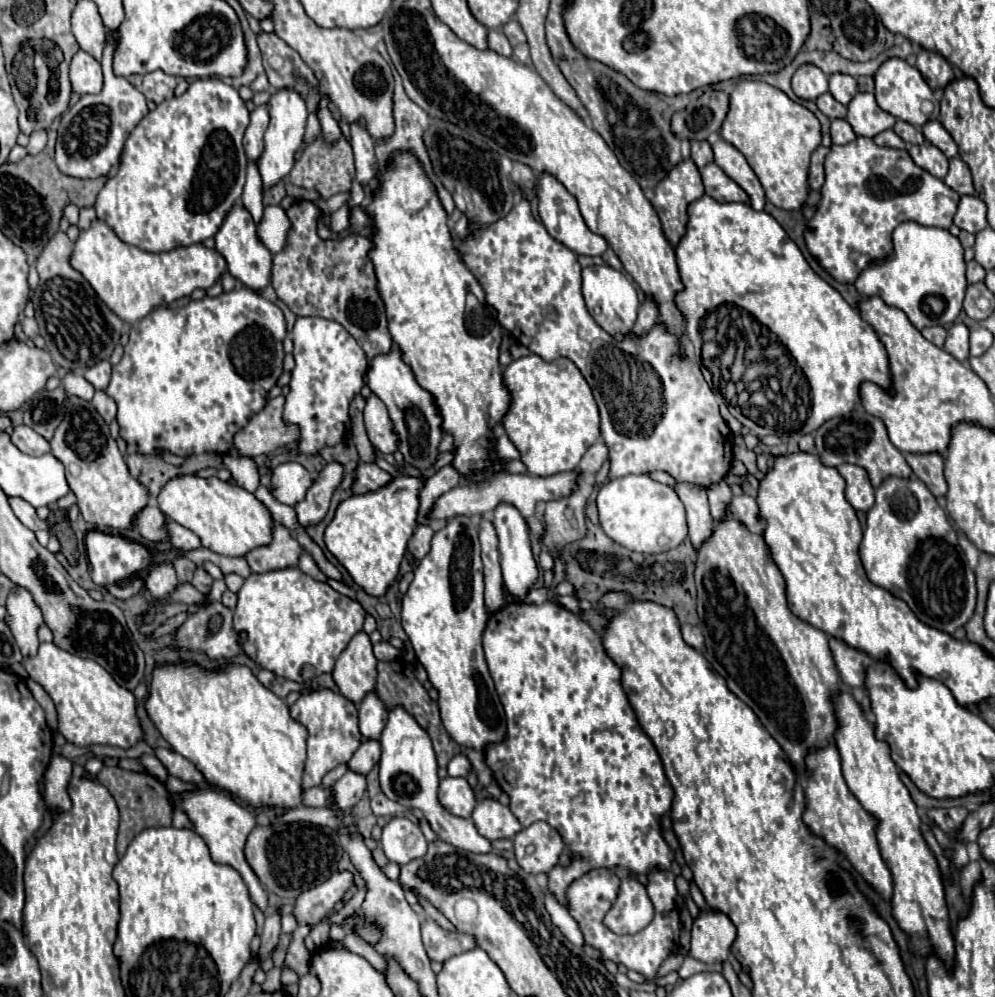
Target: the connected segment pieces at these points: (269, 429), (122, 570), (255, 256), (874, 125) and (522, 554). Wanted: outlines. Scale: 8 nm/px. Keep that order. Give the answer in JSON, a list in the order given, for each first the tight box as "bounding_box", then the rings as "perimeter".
[{"bounding_box":[233,395,297,457],"perimeter":[[[279,395],[275,399],[271,399],[257,415],[253,415],[249,419],[249,423],[233,437],[233,451],[241,457],[257,457],[257,455],[267,455],[279,447],[285,447],[289,443],[293,443],[297,439],[297,429],[291,427],[291,425],[285,425],[283,423],[283,403],[285,403],[285,397]]]},{"bounding_box":[85,531,153,587],"perimeter":[[[89,531],[85,537],[85,547],[93,567],[91,577],[101,587],[141,571],[153,557],[147,547],[127,541],[121,535],[109,535],[101,531]]]},{"bounding_box":[215,205,273,293],"perimeter":[[[235,205],[229,215],[225,217],[219,233],[215,235],[215,249],[223,255],[223,259],[227,261],[227,269],[229,273],[241,281],[247,289],[263,293],[269,287],[271,281],[271,267],[273,267],[273,255],[269,249],[265,249],[261,245],[261,241],[257,239],[255,233],[255,221],[251,219],[249,211],[241,205]]]},{"bounding_box":[847,93,895,139],"perimeter":[[[857,93],[847,105],[847,109],[849,109],[847,121],[859,137],[873,139],[875,135],[893,129],[895,125],[895,117],[885,113],[877,105],[873,93]]]},{"bounding_box":[493,503,539,601],"perimeter":[[[503,503],[493,511],[493,525],[495,525],[497,537],[499,537],[499,553],[501,553],[501,569],[503,569],[505,589],[515,601],[525,601],[529,591],[535,587],[535,583],[539,579],[539,567],[531,553],[527,523],[513,505]]]}]

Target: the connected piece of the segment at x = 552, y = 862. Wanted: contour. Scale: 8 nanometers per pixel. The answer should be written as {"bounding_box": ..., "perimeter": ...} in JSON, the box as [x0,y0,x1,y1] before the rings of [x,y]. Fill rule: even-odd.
{"bounding_box":[513,821,563,875],"perimeter":[[[537,821],[531,827],[519,831],[513,843],[517,863],[527,875],[549,873],[559,863],[559,855],[563,853],[561,835],[545,821]],[[529,845],[535,847],[533,853],[527,853]]]}

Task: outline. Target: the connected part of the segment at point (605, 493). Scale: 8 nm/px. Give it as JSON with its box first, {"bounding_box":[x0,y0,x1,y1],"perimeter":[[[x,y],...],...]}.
{"bounding_box":[597,475,687,553],"perimeter":[[[627,475],[605,483],[597,493],[601,529],[615,543],[637,553],[665,553],[679,547],[687,537],[685,509],[669,485],[661,485],[647,475]]]}

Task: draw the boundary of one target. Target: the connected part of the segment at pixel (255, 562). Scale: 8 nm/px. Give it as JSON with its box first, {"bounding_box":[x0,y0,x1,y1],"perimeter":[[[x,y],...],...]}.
{"bounding_box":[245,523,301,573],"perimeter":[[[281,523],[273,525],[273,539],[269,545],[251,549],[245,559],[255,573],[267,573],[273,569],[293,567],[301,553],[301,545],[293,539],[291,531]]]}

